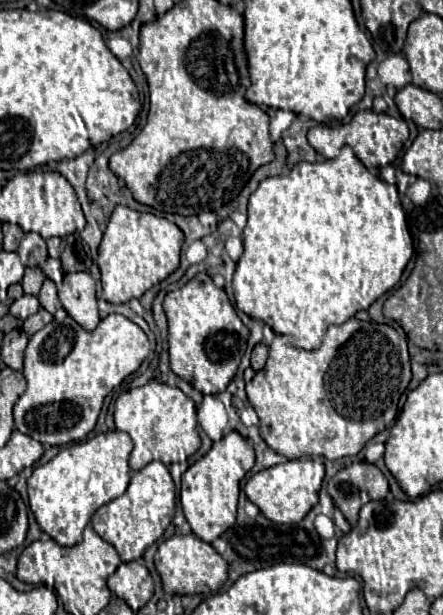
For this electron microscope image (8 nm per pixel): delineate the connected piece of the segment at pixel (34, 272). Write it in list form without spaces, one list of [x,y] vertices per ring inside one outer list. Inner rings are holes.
[[[27,267],[25,275],[21,279],[21,285],[23,285],[25,293],[37,295],[39,289],[41,289],[41,285],[43,285],[43,281],[45,281],[45,275],[43,275],[43,271],[39,267]]]

